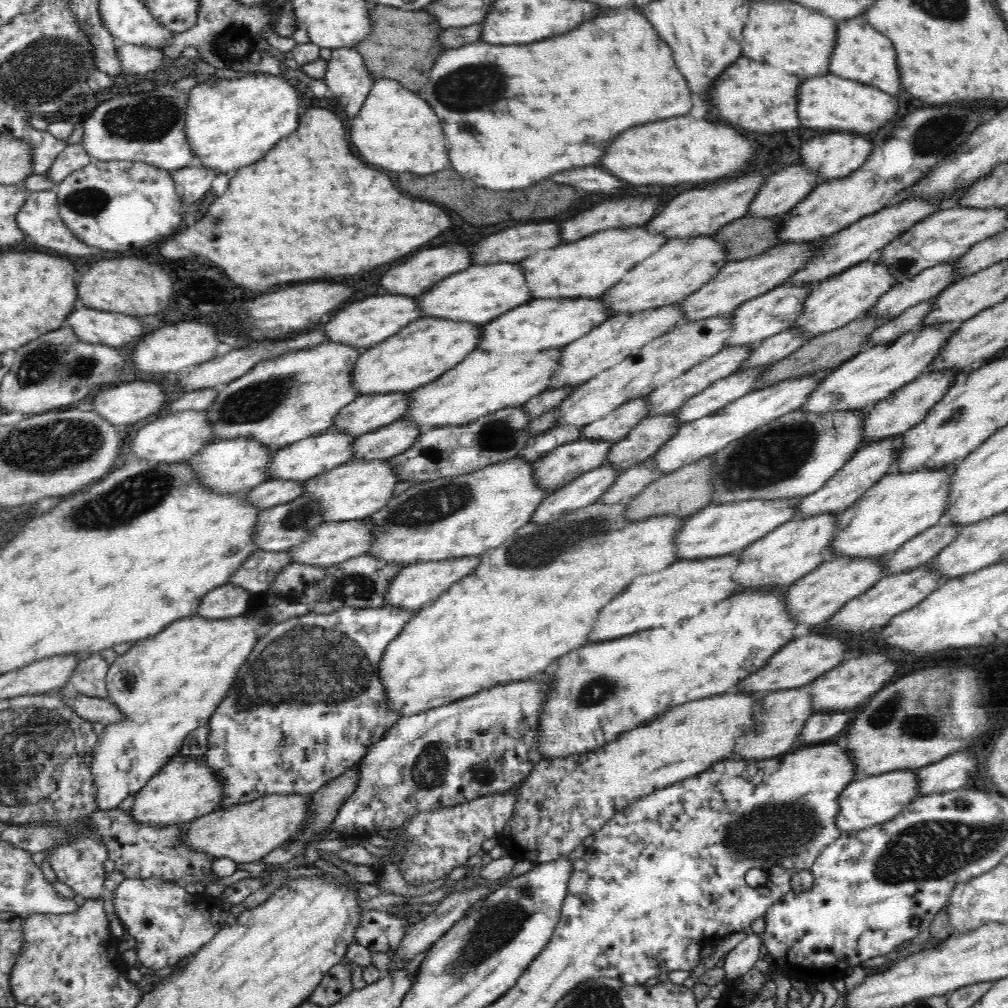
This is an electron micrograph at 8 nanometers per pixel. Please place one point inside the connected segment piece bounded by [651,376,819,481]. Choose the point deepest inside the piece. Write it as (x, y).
(701, 438)

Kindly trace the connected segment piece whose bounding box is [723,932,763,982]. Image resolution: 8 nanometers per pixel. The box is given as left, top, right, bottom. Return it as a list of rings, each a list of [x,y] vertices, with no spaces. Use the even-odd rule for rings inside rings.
[[[750,932],[747,933],[746,938],[726,954],[723,958],[726,982],[730,982],[732,979],[754,969],[754,965],[759,960],[762,943],[761,934]]]

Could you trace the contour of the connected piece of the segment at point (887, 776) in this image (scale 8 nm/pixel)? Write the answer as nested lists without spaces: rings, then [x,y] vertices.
[[[913,769],[887,772],[862,780],[855,778],[840,793],[840,800],[838,800],[840,808],[836,818],[837,830],[844,834],[850,831],[863,831],[889,822],[901,814],[904,806],[910,804],[917,795],[918,775]]]

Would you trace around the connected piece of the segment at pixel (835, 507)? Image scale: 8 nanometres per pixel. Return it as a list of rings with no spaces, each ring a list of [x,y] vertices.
[[[898,436],[862,445],[820,490],[800,499],[796,517],[806,519],[816,515],[838,514],[851,507],[872,485],[890,474],[889,467],[895,459],[895,453],[901,444],[900,440]]]

